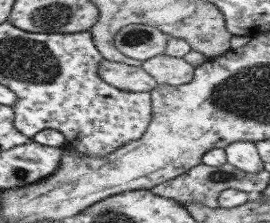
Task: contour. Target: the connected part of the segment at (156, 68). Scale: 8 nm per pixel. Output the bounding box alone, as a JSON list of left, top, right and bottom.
[140,54,194,86]

